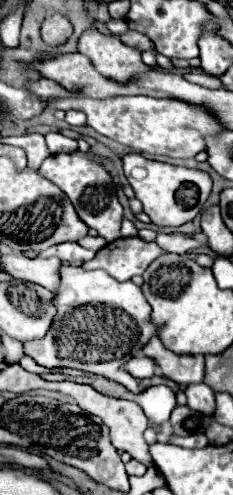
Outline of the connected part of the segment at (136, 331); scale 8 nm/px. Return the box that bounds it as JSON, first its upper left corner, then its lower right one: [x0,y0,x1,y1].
[24,264,158,378]

